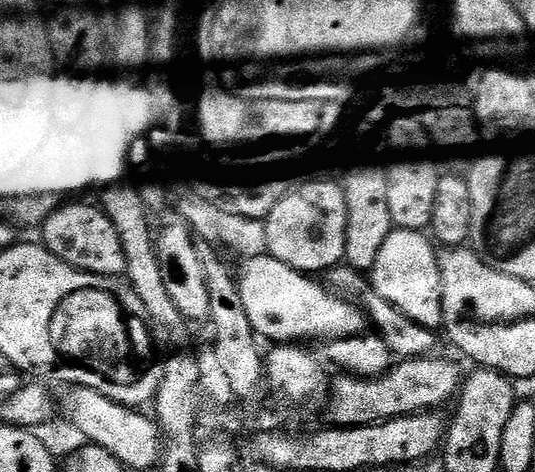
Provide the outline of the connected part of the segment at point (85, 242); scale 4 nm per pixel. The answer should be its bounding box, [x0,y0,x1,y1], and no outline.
[40,200,125,279]

